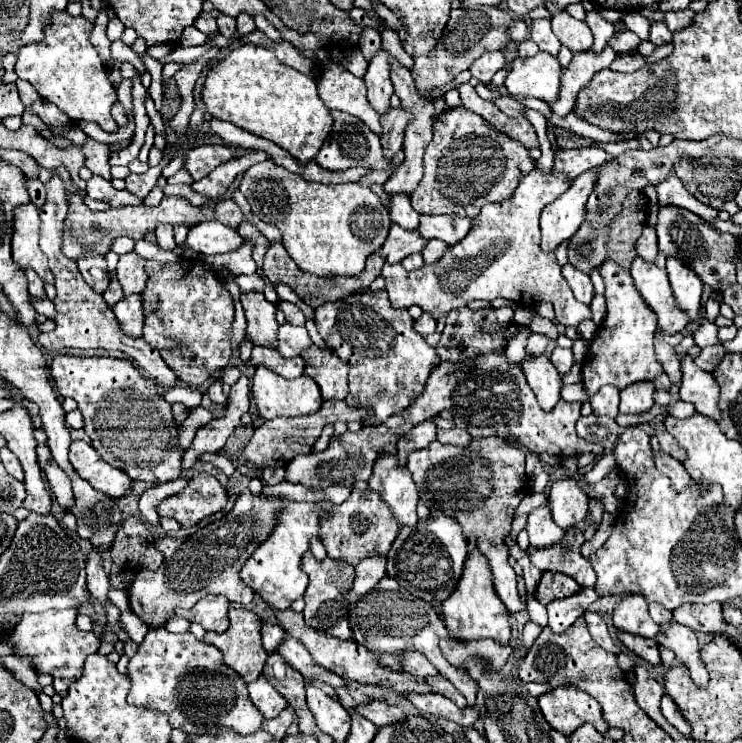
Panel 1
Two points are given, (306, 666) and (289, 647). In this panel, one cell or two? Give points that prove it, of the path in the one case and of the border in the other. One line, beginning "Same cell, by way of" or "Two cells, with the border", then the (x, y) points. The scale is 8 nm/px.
Same cell, by way of (295, 659)

